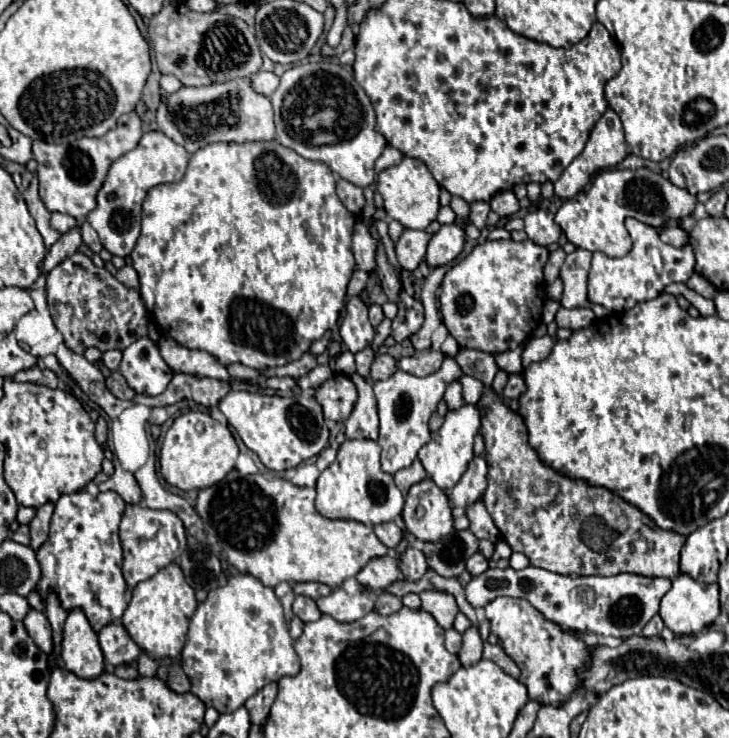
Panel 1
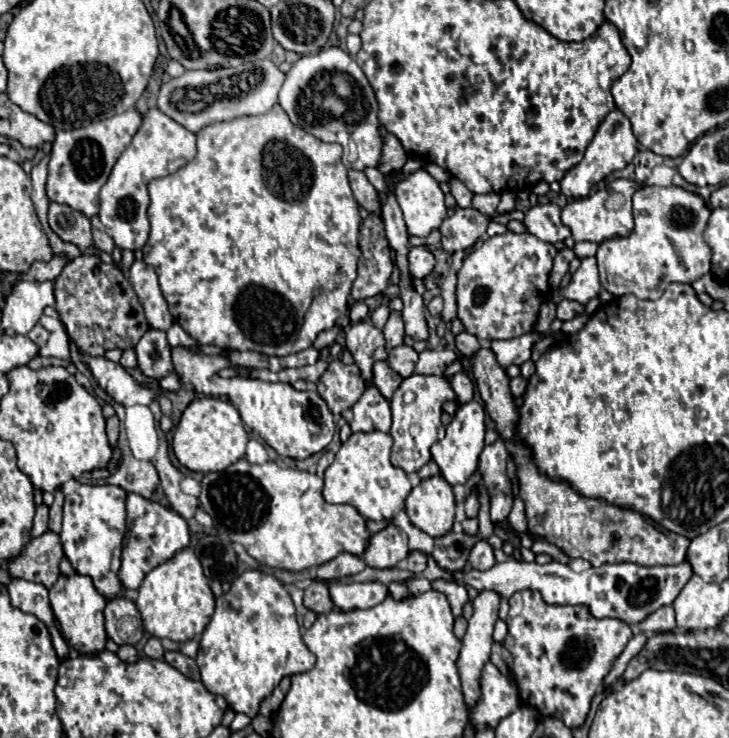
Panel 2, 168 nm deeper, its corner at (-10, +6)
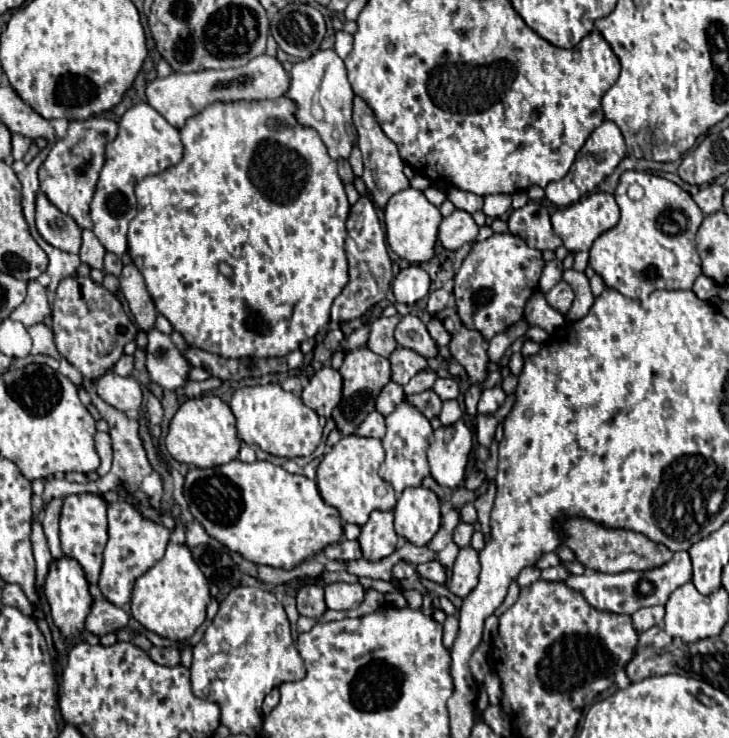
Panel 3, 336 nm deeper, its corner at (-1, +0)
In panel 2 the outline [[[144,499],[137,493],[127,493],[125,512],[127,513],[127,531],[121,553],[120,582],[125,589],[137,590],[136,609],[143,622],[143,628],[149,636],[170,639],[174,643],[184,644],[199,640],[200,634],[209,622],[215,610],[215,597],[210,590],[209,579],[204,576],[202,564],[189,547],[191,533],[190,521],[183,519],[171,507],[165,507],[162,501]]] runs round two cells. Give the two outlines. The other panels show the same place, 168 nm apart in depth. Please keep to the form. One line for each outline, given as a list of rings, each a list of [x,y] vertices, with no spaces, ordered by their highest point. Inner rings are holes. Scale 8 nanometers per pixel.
[[[127,493],[125,512],[127,513],[127,531],[121,553],[120,582],[125,589],[137,590],[152,569],[170,561],[178,551],[189,548],[191,533],[190,521],[183,519],[171,507],[165,507],[162,501],[144,499],[137,493]]]
[[[190,547],[178,551],[170,561],[152,569],[144,576],[142,585],[137,589],[138,599],[135,602],[144,630],[149,636],[159,640],[170,639],[179,644],[192,639],[199,640],[215,610],[215,597],[209,582],[204,576],[202,564]]]

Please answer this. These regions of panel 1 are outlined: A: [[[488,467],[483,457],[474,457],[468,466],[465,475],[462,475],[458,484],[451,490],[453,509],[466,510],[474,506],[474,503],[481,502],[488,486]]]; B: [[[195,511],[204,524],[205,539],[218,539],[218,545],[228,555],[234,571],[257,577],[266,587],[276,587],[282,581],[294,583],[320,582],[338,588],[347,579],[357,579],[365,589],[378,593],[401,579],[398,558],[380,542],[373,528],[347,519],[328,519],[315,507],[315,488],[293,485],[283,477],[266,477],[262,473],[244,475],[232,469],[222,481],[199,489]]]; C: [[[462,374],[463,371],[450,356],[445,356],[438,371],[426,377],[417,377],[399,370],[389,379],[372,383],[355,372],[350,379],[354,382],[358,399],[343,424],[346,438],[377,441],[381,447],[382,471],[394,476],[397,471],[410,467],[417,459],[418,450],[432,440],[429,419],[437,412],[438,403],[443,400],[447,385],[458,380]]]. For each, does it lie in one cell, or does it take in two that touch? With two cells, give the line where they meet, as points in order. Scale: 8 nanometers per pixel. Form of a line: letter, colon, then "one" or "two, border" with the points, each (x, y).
A: one
B: two, border (389, 553), (374, 556), (355, 575), (355, 578)
C: two, border (372, 383), (378, 416), (377, 440)

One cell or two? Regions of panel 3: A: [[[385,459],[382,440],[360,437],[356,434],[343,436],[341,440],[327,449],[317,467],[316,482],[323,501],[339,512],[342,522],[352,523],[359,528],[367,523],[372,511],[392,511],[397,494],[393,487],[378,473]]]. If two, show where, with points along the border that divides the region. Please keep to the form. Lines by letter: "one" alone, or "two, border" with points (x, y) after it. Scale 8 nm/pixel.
A: one

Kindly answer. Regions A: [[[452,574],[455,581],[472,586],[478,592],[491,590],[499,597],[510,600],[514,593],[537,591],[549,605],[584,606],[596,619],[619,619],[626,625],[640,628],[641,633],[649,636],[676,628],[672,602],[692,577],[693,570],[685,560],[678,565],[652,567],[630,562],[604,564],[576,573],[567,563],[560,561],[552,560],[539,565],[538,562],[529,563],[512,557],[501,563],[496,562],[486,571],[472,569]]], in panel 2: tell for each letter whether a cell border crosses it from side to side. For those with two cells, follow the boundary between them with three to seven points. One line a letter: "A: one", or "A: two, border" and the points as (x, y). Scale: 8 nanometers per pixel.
A: two, border (670, 606), (660, 606), (650, 612), (636, 626)

